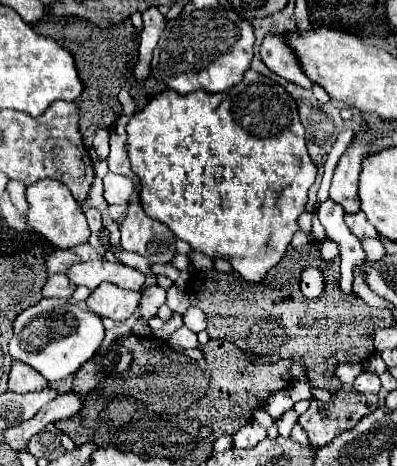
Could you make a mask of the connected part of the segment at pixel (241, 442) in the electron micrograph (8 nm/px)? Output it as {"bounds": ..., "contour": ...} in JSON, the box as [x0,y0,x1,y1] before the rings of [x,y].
{"bounds":[232,422,266,450],"contour":[[[250,422],[232,434],[232,448],[248,450],[248,448],[254,448],[264,438],[266,438],[266,428],[262,428],[256,422]]]}

